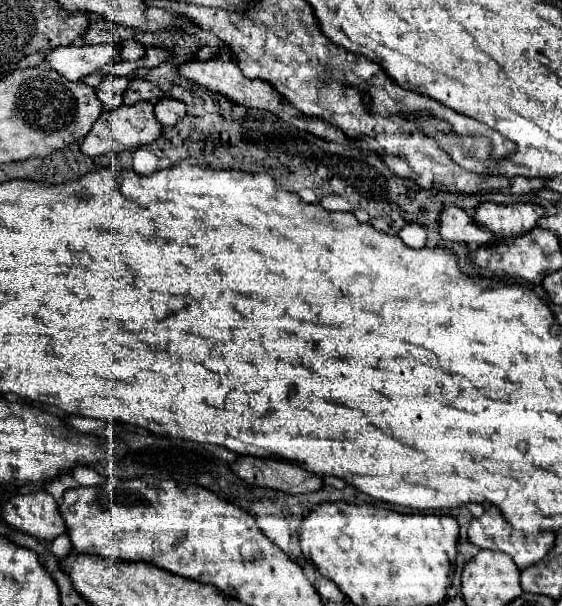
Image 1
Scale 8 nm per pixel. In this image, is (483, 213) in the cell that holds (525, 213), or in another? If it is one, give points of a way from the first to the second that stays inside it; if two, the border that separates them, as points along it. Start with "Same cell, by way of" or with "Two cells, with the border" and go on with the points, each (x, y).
Same cell, by way of (518, 207), (516, 216), (506, 214)

